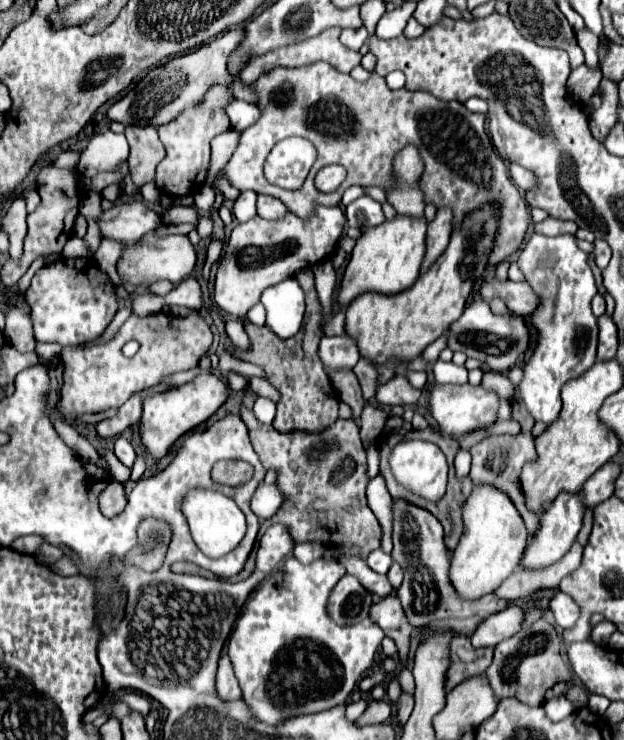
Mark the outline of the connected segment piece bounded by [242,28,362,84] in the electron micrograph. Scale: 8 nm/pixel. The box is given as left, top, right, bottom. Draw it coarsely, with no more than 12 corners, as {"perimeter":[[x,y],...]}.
{"perimeter":[[340,28],[252,58],[242,80],[256,82],[272,68],[328,62],[340,72],[362,54],[342,46]]}

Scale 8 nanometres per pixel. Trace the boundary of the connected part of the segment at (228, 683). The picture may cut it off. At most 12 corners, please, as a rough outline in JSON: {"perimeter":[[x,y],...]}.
{"perimeter":[[222,654],[216,676],[220,700],[238,700],[240,686],[232,662]]}

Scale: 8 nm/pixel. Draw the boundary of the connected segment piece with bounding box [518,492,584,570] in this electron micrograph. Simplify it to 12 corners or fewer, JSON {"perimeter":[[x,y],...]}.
{"perimeter":[[562,492],[540,516],[518,564],[542,570],[574,544],[580,494]]}

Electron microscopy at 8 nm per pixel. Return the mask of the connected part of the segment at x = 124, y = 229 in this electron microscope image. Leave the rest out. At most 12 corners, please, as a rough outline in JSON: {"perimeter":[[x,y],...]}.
{"perimeter":[[120,202],[102,214],[104,238],[130,244],[162,226],[146,202]]}

